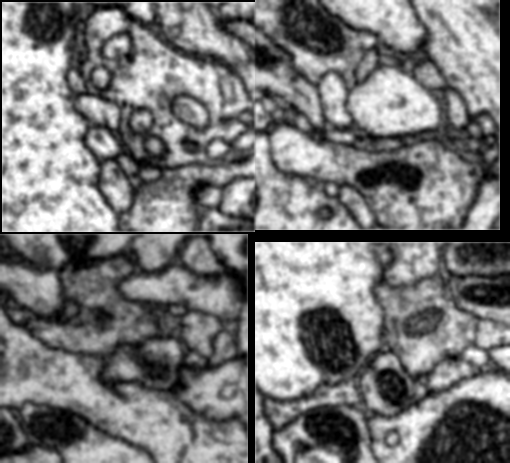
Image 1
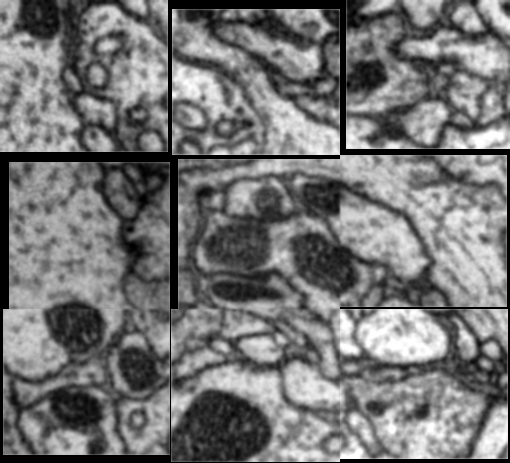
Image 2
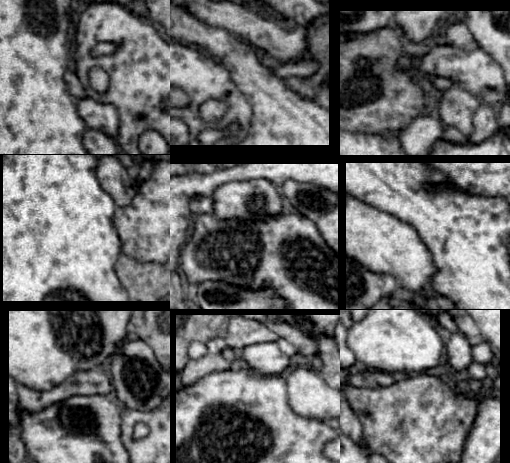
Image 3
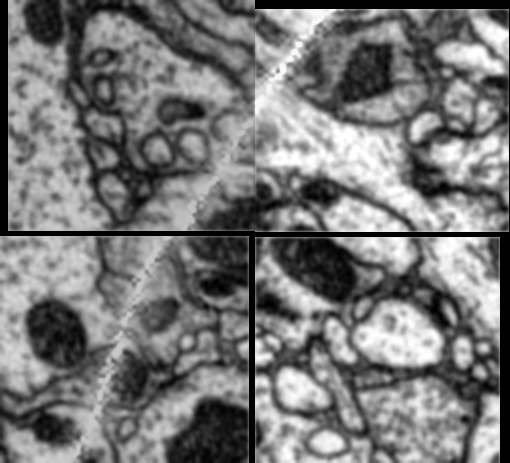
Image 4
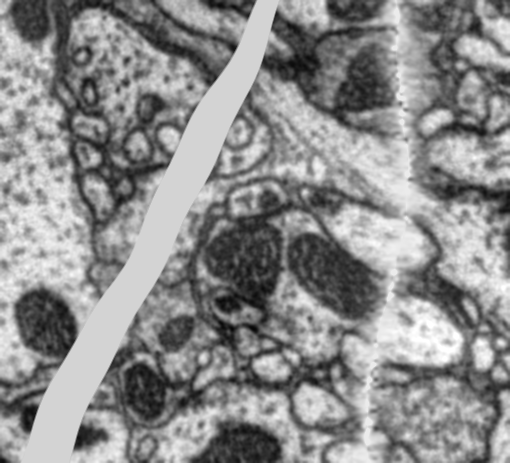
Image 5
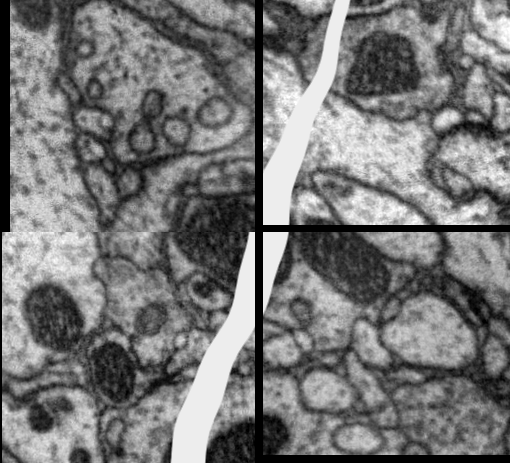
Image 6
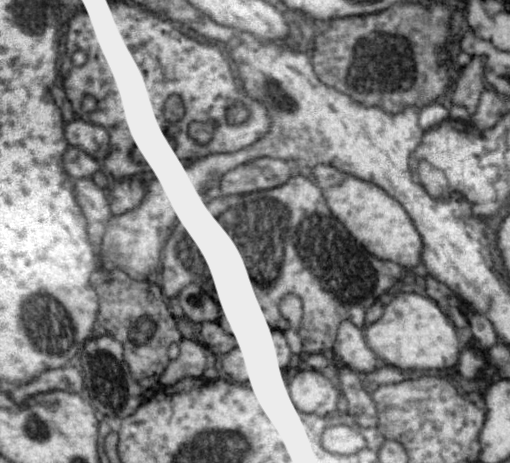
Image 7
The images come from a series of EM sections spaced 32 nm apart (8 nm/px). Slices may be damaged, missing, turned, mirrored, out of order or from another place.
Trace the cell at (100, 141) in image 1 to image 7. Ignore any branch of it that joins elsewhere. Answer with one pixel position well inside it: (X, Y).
(79, 164)

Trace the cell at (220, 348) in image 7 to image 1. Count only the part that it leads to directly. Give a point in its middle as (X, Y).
(489, 333)

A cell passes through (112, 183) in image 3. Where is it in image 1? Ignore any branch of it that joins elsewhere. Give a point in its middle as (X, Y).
(115, 184)

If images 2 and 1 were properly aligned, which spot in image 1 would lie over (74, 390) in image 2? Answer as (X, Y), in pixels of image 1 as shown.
(326, 409)

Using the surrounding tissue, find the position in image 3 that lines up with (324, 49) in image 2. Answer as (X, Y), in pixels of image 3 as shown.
(310, 32)

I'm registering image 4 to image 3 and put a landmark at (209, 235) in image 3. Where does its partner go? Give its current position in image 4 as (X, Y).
(221, 219)

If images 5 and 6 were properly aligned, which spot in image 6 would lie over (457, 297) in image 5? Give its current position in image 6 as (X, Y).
(465, 295)

